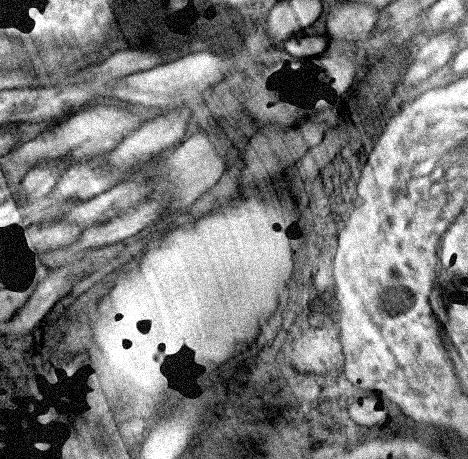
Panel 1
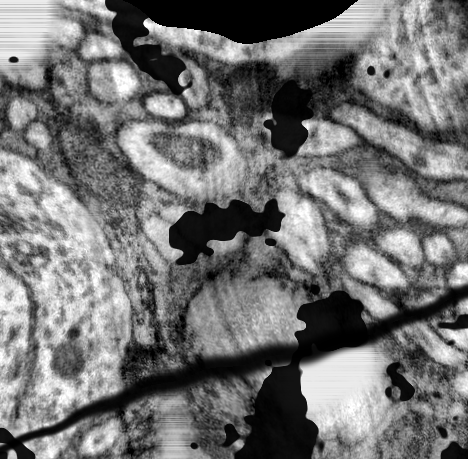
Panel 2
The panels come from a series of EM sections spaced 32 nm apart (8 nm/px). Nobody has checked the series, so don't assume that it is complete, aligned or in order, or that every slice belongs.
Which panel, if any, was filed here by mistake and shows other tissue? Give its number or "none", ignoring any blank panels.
none

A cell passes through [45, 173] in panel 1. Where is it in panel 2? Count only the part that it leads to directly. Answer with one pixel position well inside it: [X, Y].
[437, 250]

